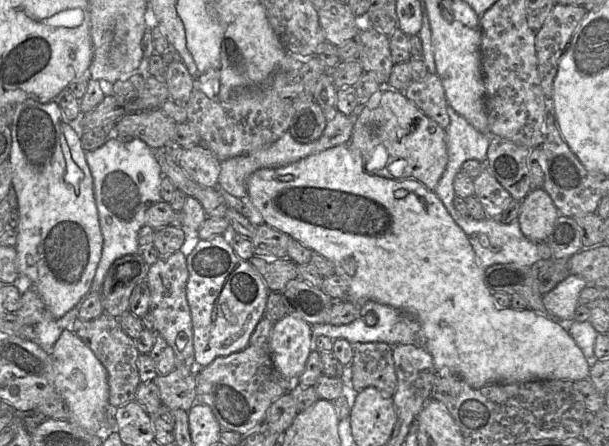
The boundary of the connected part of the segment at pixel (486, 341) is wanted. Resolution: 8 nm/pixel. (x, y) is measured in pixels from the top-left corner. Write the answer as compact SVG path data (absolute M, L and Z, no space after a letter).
M351 141L279 168L258 169L247 180L247 195L251 203L262 215L266 224L298 240L305 247L317 252L333 263L335 275L340 276L348 284L348 301L362 306L365 301L374 300L391 306L399 310L399 312L414 313L420 320L425 335L426 350L433 358L436 371L449 371L475 389L494 383L512 384L535 380L571 380L578 382L589 379L591 367L582 350L572 336L555 322L554 315L531 309L514 310L512 308L500 308L496 304L493 293L484 282L485 270L479 267L478 260L467 236L454 222L435 192L414 179L396 181L368 173L364 168L359 149Z

